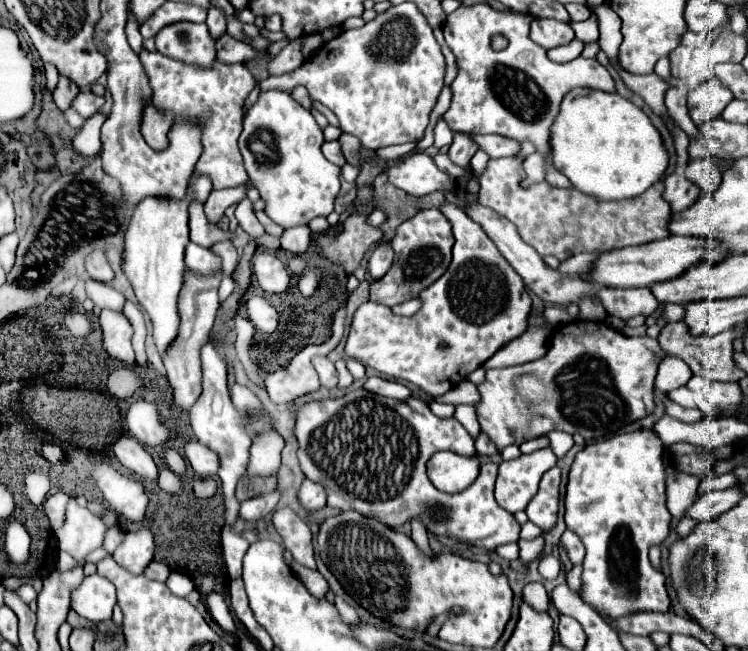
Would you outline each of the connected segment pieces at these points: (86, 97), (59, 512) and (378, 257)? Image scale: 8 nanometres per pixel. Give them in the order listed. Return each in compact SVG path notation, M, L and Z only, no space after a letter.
M84 89L76 95L76 99L72 101L72 109L78 111L82 117L92 117L92 113L100 111L104 105L104 97L96 97L92 91Z
M56 493L56 495L50 495L50 497L46 499L46 503L44 503L53 531L61 528L65 522L68 499L70 499L70 497L68 497L66 493Z
M384 241L384 243L376 245L372 255L368 257L368 275L370 275L370 279L372 281L382 279L386 275L386 271L390 269L392 259L394 259L394 253L392 253L392 247L390 247L390 241Z

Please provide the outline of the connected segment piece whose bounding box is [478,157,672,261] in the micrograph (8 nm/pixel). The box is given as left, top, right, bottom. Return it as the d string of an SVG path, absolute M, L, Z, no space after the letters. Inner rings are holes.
M490 159L480 177L478 203L512 221L518 235L542 257L554 255L564 261L574 253L596 253L628 245L644 245L670 235L666 231L666 221L672 209L664 199L662 181L652 185L648 193L628 201L596 201L576 189L550 187L546 181L524 187L522 181L524 171L520 159ZM552 209L556 209L556 213L552 213ZM552 217L556 217L556 221L552 221Z

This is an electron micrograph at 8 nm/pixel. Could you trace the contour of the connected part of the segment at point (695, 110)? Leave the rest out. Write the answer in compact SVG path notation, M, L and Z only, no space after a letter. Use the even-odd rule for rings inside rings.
M713 76L708 81L702 81L702 85L698 85L694 91L688 92L688 117L696 127L722 117L724 107L732 101L732 93Z

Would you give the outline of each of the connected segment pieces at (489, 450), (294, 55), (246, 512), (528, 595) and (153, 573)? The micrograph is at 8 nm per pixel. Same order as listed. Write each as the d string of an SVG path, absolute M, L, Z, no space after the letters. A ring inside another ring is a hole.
M480 433L480 437L476 439L476 453L478 455L496 455L498 449L496 449L496 445L492 445L492 441L488 441L488 437L484 437L484 433Z
M294 39L290 41L270 63L270 73L272 75L282 75L286 71L292 71L292 69L298 69L306 59L302 55L302 45L304 41L302 39Z
M278 489L272 491L272 493L266 493L264 497L248 499L248 501L244 501L244 503L240 505L238 517L240 517L242 521L258 521L258 519L262 519L262 517L266 517L266 515L270 515L270 513L274 511L278 499L280 499Z
M528 583L524 587L524 599L538 611L546 611L548 603L550 603L550 597L542 583Z
M152 561L146 569L144 569L144 577L148 579L154 579L154 581L166 581L168 579L168 573L170 573L170 567L160 563L160 561Z

